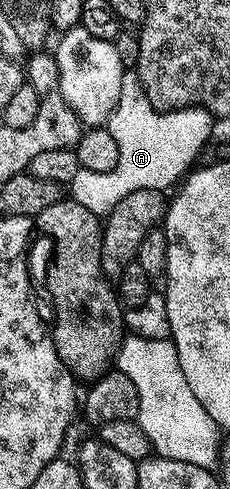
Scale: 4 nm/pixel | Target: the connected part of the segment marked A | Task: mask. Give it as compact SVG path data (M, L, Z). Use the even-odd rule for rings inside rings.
M126 72L119 91L119 103L107 122L111 135L115 135L115 143L119 143L119 167L106 173L80 169L75 179L68 183L68 196L83 203L87 211L104 218L115 203L131 195L131 191L172 190L194 168L193 160L204 151L205 145L207 149L214 120L212 113L200 107L168 111L155 108L147 99L136 72Z

